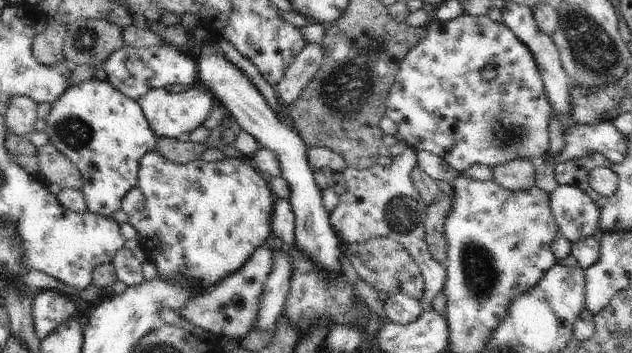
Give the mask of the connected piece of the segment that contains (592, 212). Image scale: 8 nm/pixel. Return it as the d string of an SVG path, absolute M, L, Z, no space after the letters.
M558 185L549 193L551 211L560 234L570 242L600 236L600 210L579 186Z

